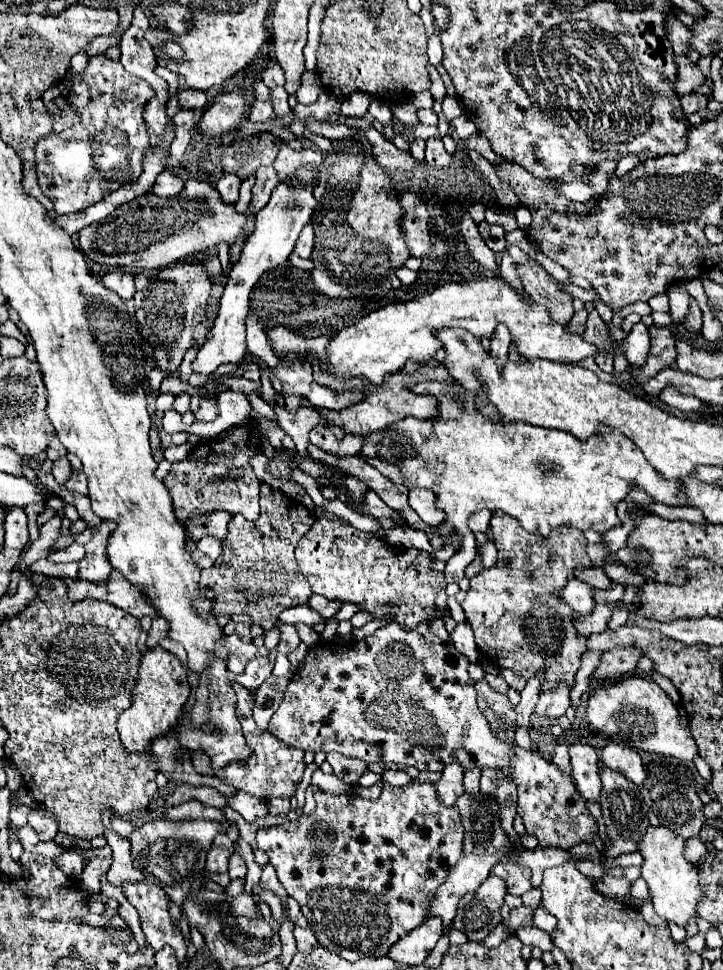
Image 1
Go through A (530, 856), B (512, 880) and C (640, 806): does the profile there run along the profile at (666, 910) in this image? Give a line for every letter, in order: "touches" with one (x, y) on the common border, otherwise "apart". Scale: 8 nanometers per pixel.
A: apart
B: apart
C: touches (641, 837)

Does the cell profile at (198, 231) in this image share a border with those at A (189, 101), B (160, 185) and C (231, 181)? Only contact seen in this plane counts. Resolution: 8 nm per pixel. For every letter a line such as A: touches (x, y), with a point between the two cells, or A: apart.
A: apart
B: touches (170, 195)
C: touches (221, 195)

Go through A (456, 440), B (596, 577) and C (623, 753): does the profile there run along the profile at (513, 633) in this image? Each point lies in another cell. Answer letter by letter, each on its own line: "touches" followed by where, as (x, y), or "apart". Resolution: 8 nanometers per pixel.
A: touches (519, 523)
B: touches (579, 568)
C: apart

